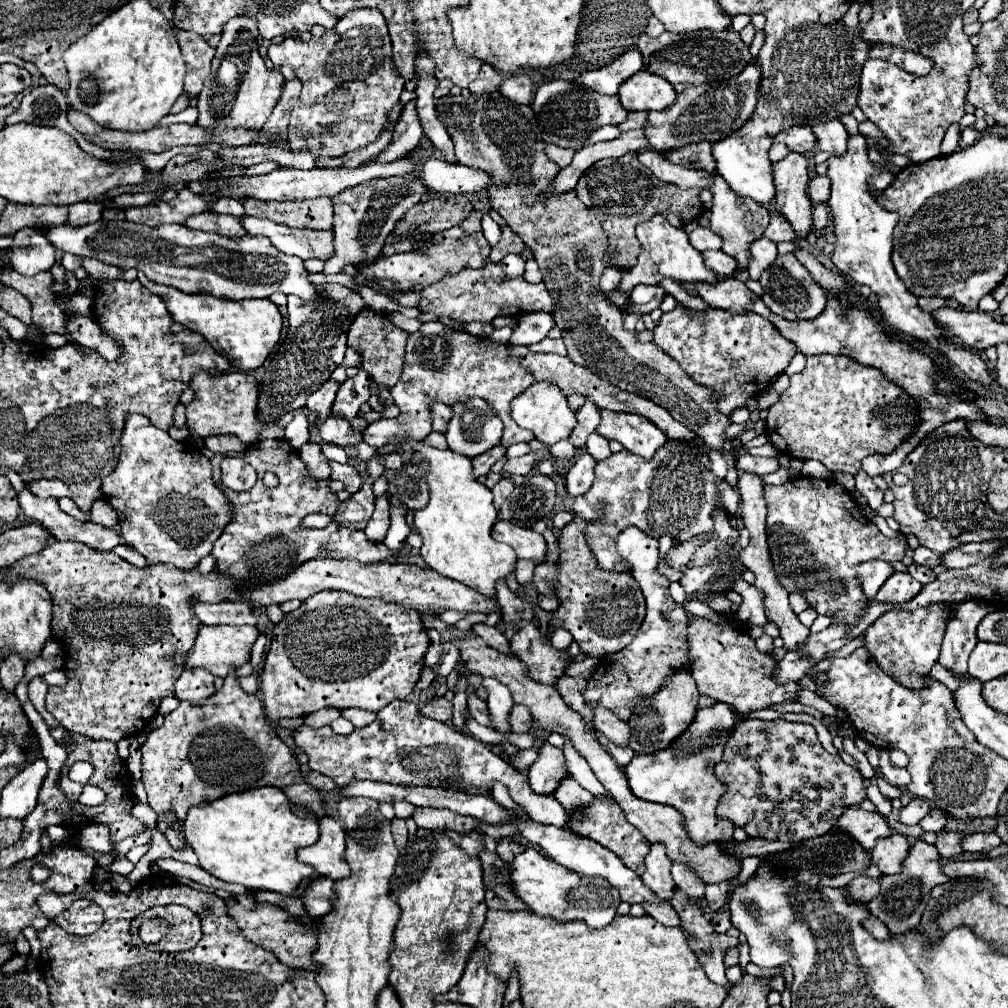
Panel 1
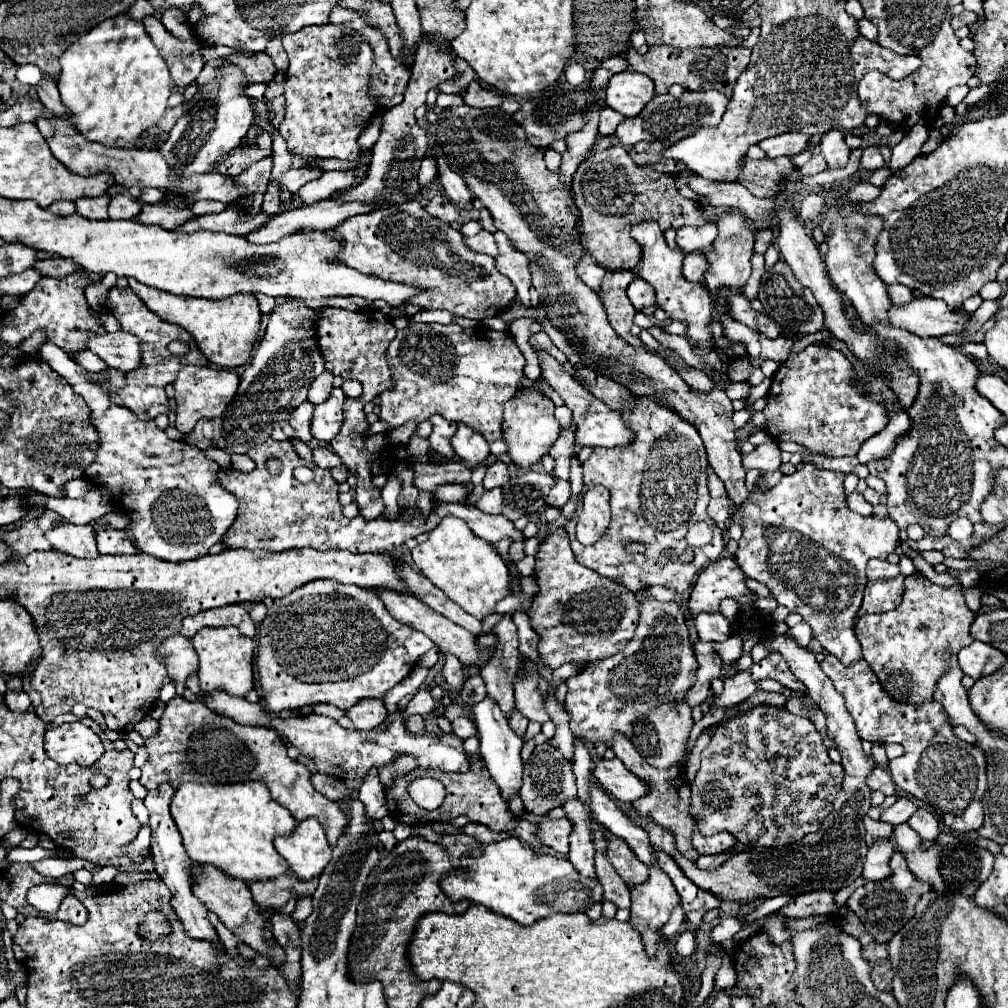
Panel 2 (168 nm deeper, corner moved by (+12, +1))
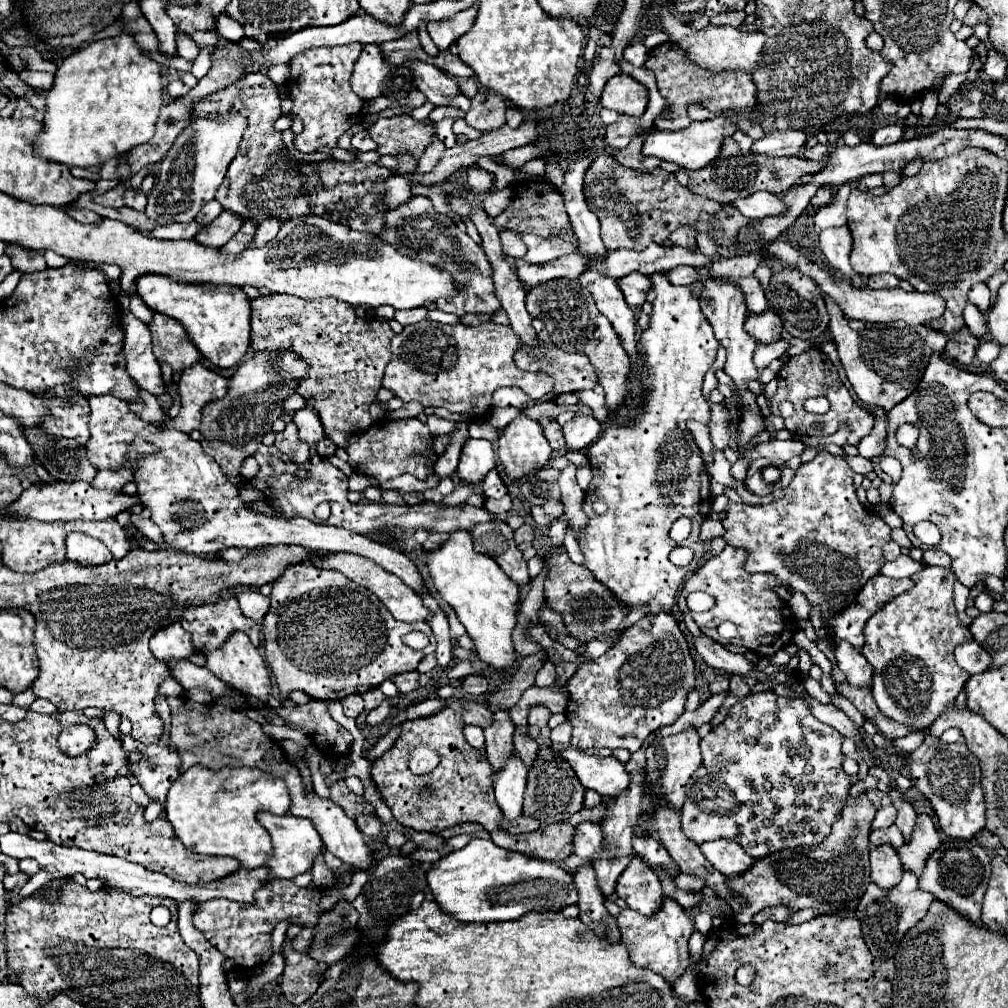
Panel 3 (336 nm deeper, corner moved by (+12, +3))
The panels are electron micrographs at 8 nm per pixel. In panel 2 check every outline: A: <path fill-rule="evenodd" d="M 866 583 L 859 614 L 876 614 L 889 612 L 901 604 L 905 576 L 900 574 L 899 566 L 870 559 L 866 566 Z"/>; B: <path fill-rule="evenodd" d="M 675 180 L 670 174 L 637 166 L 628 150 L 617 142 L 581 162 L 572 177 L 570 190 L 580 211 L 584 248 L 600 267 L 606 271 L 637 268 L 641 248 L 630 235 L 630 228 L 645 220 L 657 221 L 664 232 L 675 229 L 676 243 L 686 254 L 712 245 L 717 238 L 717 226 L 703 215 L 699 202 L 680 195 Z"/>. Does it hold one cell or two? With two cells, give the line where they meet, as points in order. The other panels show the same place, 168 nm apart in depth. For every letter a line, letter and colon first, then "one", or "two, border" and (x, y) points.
A: two, border (900, 574), (890, 578), (868, 580)
B: two, border (709, 221), (699, 225), (681, 226), (676, 230)

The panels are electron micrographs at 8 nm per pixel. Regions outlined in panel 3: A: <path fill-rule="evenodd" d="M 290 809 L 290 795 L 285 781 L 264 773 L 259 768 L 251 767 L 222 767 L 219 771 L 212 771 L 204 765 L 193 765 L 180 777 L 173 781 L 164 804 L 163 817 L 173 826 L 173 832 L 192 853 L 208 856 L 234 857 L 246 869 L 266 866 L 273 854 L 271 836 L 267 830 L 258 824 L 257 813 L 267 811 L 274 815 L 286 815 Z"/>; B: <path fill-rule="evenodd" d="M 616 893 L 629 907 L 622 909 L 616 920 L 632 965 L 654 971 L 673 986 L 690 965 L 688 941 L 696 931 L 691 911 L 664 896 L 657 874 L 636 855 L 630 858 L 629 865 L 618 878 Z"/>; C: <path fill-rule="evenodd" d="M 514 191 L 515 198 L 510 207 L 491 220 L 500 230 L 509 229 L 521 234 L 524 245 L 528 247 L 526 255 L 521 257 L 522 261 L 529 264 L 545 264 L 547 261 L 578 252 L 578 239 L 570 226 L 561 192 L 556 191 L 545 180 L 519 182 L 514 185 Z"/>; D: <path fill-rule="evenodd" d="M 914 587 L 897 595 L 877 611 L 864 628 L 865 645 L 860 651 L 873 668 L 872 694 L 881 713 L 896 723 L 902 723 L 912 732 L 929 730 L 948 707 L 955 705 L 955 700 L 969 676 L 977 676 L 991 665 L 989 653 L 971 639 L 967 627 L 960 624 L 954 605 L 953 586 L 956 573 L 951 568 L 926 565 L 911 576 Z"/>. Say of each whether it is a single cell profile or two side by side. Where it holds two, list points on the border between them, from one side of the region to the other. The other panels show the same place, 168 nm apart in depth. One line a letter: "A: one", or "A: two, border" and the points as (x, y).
A: one
B: two, border (664, 896), (660, 908), (652, 915), (641, 914), (629, 908)
C: two, border (570, 226), (559, 234), (552, 234), (548, 237), (531, 233), (521, 234)
D: two, border (970, 639), (963, 641), (953, 650), (954, 660), (970, 675)

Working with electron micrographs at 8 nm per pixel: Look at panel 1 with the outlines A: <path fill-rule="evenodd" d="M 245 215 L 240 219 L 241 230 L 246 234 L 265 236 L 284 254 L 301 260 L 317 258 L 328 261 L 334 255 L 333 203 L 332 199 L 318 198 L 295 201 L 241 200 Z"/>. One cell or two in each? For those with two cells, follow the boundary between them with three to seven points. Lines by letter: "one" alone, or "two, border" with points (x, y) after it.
A: two, border (246, 215), (266, 217), (291, 227), (331, 230)

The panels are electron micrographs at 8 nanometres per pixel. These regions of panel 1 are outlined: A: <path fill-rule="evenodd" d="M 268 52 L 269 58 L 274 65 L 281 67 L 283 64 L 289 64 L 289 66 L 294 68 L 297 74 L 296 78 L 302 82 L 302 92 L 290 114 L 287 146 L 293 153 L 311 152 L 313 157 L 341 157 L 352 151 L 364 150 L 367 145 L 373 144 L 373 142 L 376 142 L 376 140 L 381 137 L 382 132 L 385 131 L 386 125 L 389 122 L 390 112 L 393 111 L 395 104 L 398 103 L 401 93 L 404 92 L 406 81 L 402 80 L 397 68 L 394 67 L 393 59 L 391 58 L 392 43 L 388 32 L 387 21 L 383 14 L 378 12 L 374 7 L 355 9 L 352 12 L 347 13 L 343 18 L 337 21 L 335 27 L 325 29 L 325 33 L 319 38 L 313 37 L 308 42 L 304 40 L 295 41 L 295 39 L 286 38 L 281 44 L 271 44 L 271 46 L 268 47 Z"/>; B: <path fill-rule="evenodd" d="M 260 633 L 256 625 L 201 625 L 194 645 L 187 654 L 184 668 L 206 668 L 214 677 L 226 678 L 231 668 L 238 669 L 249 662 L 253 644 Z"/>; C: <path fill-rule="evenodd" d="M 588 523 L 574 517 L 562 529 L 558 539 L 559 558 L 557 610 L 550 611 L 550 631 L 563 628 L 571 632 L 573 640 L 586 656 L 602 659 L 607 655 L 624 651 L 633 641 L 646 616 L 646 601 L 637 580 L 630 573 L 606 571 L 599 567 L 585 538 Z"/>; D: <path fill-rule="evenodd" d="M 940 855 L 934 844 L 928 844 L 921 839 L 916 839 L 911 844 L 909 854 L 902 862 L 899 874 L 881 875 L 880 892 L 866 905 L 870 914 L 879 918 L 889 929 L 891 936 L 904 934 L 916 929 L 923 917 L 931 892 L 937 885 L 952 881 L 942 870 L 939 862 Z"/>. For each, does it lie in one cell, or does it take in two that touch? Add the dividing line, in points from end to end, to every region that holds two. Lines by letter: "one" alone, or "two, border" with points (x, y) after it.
A: one
B: one
C: one
D: one

